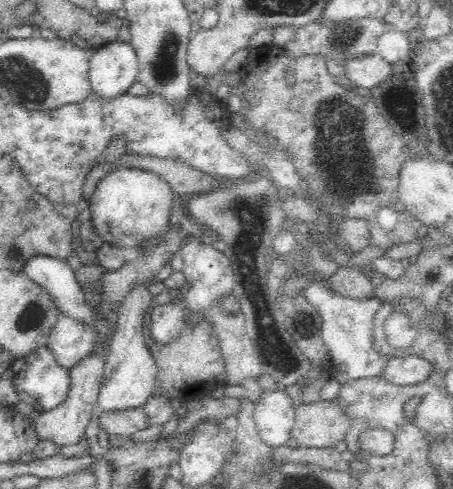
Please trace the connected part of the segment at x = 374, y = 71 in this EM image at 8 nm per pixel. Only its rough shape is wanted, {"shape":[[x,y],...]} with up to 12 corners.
{"shape":[[377,53],[351,59],[345,77],[357,87],[375,87],[393,77]]}

